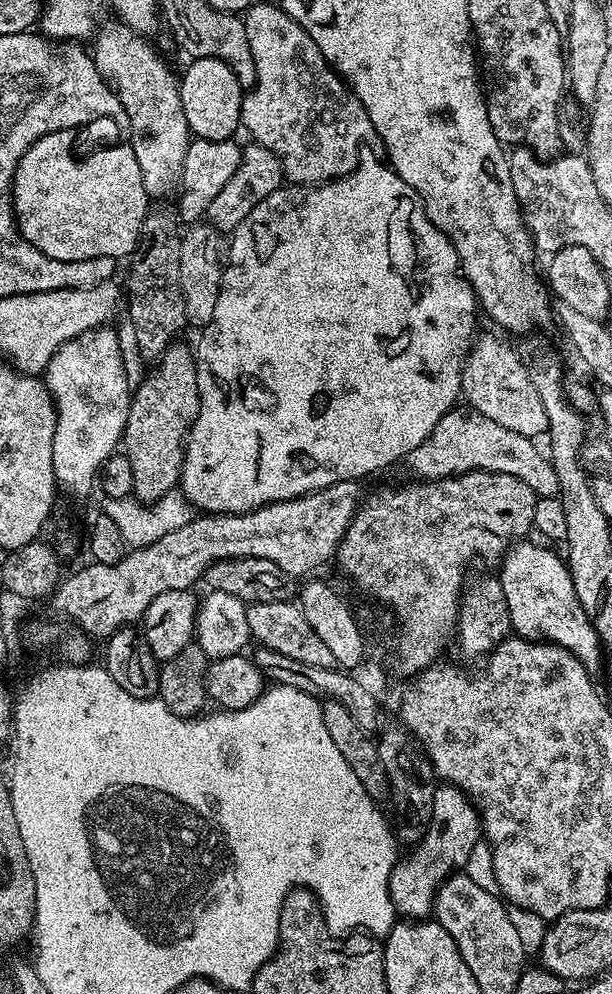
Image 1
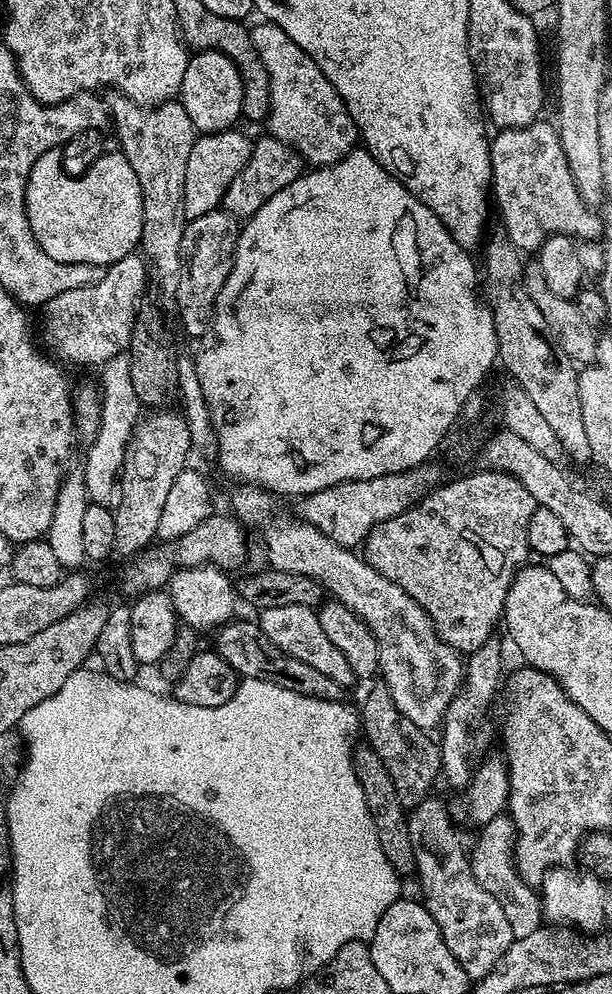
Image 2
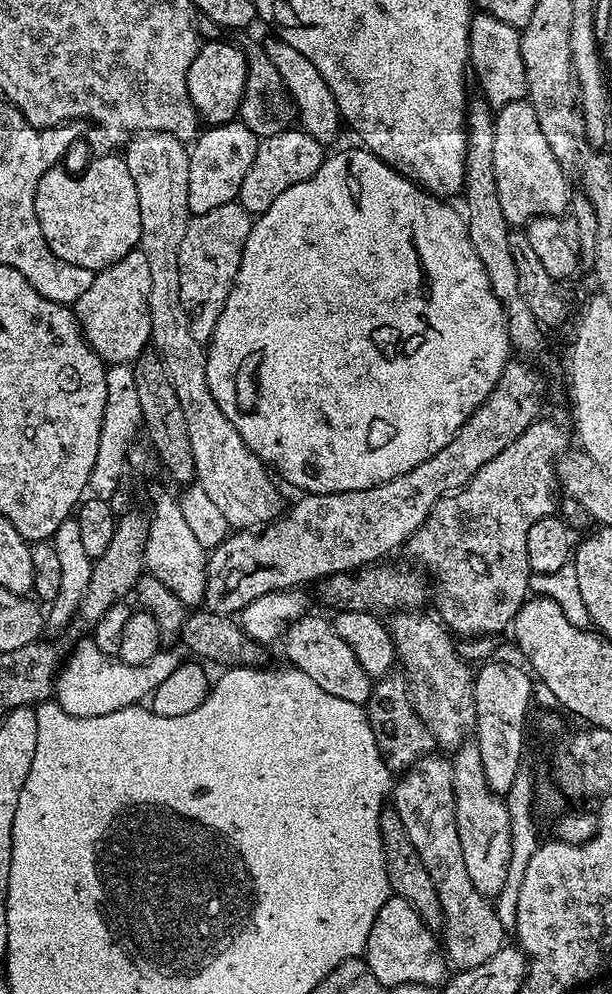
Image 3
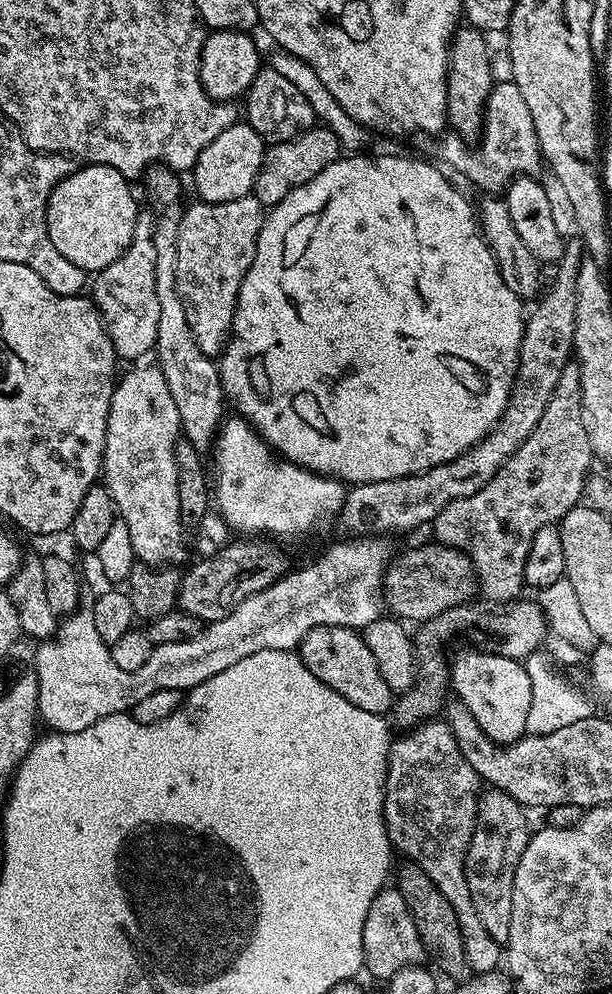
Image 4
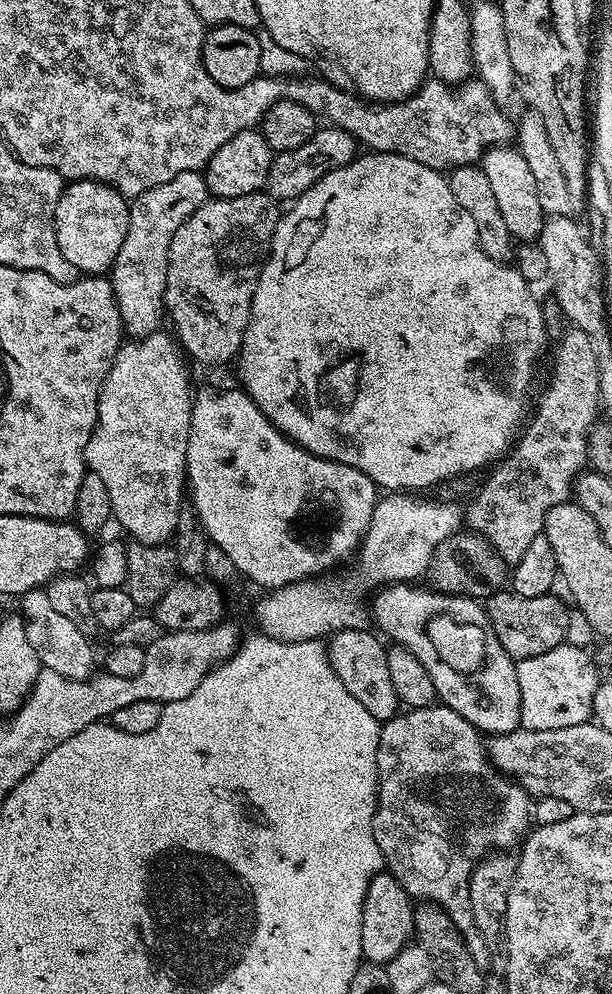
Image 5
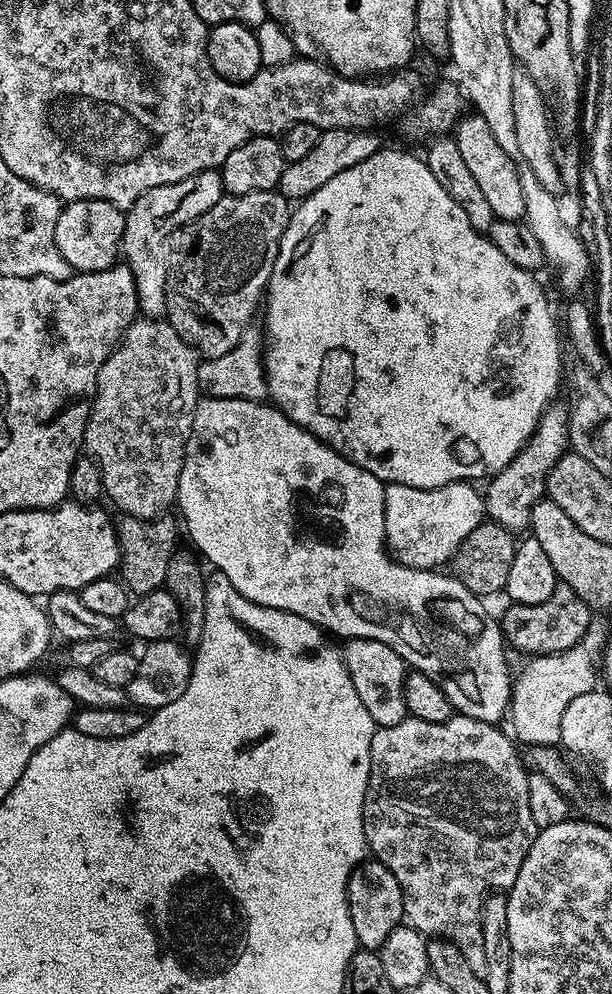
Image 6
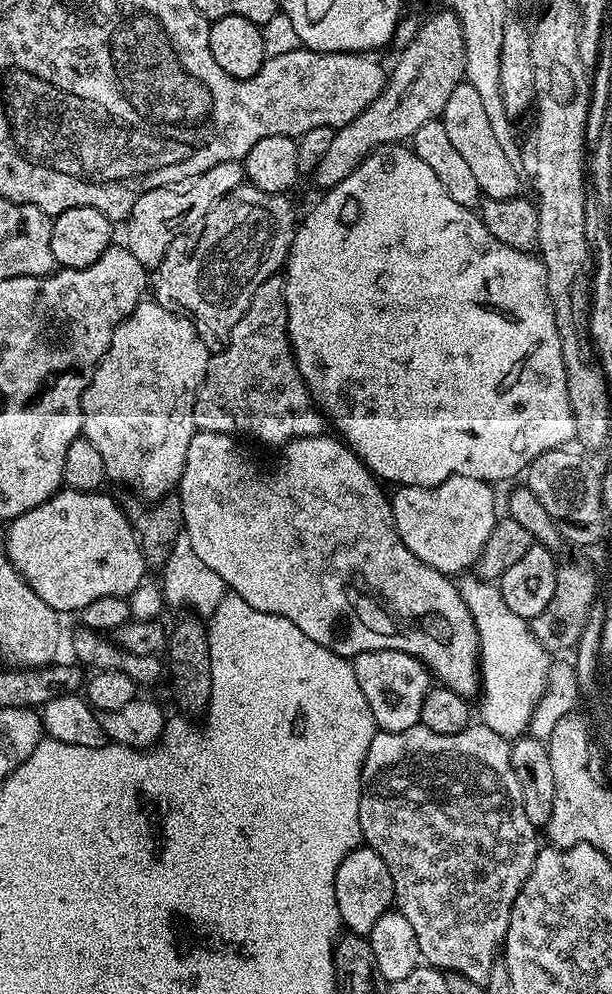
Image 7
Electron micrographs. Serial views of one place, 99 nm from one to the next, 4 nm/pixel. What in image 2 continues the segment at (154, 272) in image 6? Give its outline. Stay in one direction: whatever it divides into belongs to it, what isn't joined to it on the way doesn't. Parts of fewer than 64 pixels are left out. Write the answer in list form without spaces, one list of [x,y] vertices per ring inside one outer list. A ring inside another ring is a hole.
[[[133,254],[107,265],[103,278],[98,282],[78,290],[66,290],[66,294],[50,298],[50,302],[43,305],[42,312],[44,336],[53,348],[51,351],[61,361],[73,360],[76,364],[96,366],[103,366],[115,355],[127,353],[136,325],[136,314],[142,307],[140,299],[147,284],[149,287],[150,269],[143,255]]]

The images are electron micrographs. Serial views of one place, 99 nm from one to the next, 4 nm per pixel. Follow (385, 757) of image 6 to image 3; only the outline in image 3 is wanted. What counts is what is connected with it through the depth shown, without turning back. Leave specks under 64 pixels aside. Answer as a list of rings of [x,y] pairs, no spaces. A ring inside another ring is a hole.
[[[424,755],[403,773],[400,779],[404,780],[395,781],[394,807],[398,818],[402,818],[402,826],[406,826],[406,834],[410,834],[410,842],[414,842],[414,850],[418,850],[422,862],[426,862],[434,890],[438,890],[438,902],[442,902],[444,911],[442,947],[446,959],[453,969],[463,970],[490,962],[490,958],[505,947],[506,931],[489,897],[478,894],[474,882],[470,882],[466,861],[462,858],[462,842],[458,842],[452,761],[436,755]]]

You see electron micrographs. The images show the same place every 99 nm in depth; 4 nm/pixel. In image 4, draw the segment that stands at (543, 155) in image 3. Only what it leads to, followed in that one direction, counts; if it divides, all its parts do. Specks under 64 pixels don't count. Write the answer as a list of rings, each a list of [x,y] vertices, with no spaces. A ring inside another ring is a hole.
[[[504,78],[501,84],[500,81],[493,83],[488,111],[484,117],[484,131],[480,133],[475,145],[477,148],[473,152],[467,152],[467,148],[470,148],[469,141],[455,134],[444,134],[437,140],[440,141],[436,144],[435,159],[441,165],[449,164],[456,172],[464,172],[465,178],[470,183],[477,184],[484,194],[503,193],[517,176],[535,177],[536,171],[542,168],[534,118],[530,118],[522,90],[518,90],[518,86],[508,78]]]

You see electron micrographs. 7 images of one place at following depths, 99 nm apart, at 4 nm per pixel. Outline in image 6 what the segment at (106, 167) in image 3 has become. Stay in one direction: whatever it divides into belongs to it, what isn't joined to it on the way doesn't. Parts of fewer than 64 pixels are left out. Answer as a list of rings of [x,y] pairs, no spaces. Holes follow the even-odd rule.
[[[74,200],[61,207],[54,242],[73,273],[101,272],[117,263],[124,242],[124,218],[122,209],[105,200]]]

